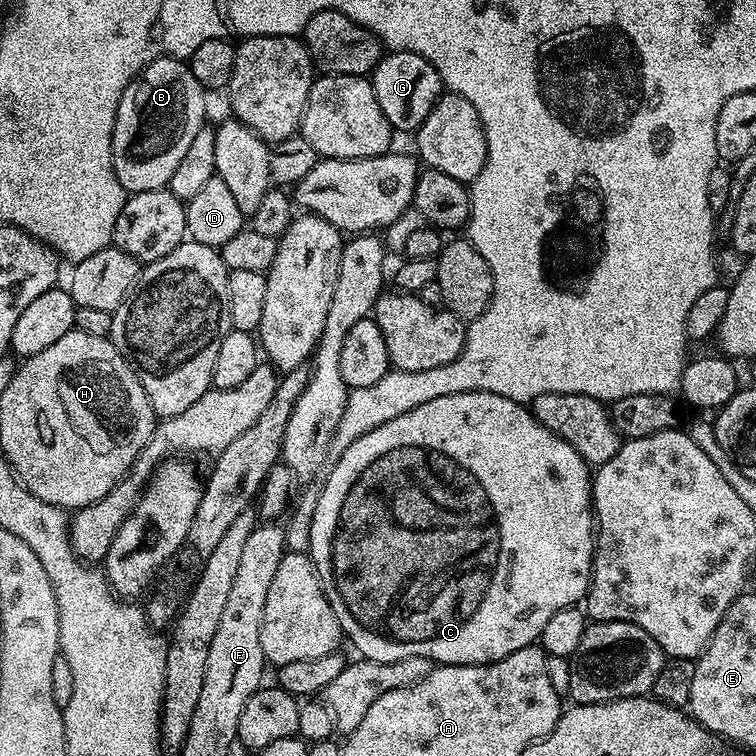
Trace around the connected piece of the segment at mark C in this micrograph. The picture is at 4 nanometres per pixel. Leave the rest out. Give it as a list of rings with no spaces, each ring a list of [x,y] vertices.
[[[463,392],[462,394],[446,394],[442,398],[434,398],[434,402],[425,402],[423,406],[418,406],[398,418],[394,422],[386,422],[370,434],[362,434],[358,442],[354,442],[348,449],[335,459],[332,473],[322,482],[320,497],[316,500],[314,508],[314,522],[310,522],[310,546],[307,555],[311,556],[312,564],[316,567],[316,573],[320,579],[320,585],[324,587],[326,598],[334,610],[334,618],[338,618],[340,631],[345,637],[352,639],[352,644],[357,648],[359,655],[366,660],[373,660],[381,664],[382,662],[398,662],[402,658],[414,658],[421,656],[427,660],[441,664],[492,664],[495,660],[506,658],[523,648],[531,648],[539,641],[542,634],[542,626],[558,614],[558,610],[579,605],[587,597],[588,585],[592,578],[592,554],[594,551],[594,509],[592,506],[592,477],[588,465],[562,438],[558,438],[546,426],[542,426],[536,421],[535,416],[525,405],[514,402],[510,398],[502,398],[502,394],[490,394],[489,392]]]

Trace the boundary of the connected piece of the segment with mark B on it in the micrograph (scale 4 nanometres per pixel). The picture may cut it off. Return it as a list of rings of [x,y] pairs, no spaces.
[[[171,56],[147,64],[126,86],[112,131],[112,165],[125,193],[158,190],[167,185],[194,134],[205,127],[204,96],[206,89],[194,78],[187,63]]]

